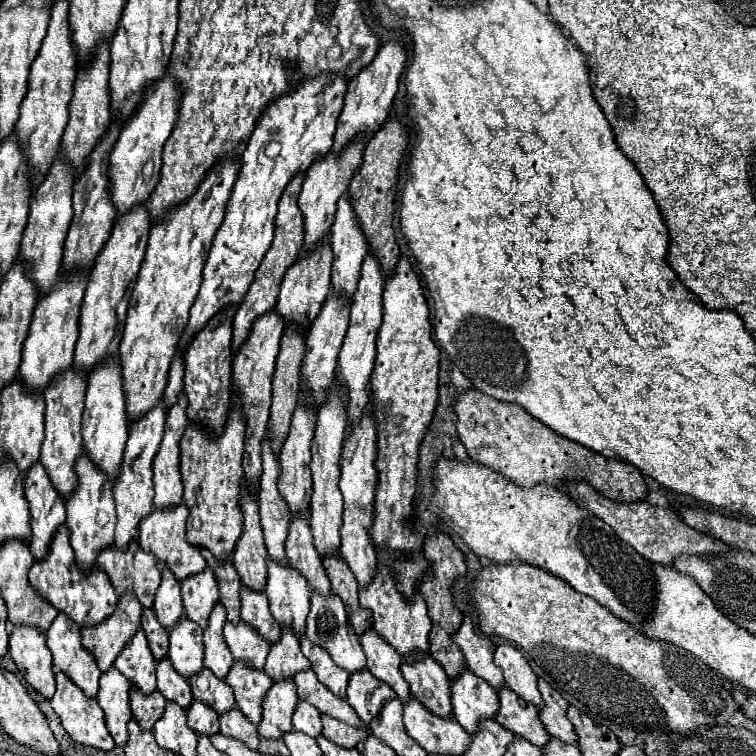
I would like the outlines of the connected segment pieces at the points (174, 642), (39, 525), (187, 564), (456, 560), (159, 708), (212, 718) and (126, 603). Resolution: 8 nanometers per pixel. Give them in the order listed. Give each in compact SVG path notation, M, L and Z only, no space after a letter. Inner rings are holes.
M180 620L170 630L170 652L168 660L172 662L174 670L184 678L194 676L204 668L202 664L204 646L202 646L202 628L190 620Z
M34 464L26 472L24 480L24 496L30 506L30 552L34 558L46 556L46 546L50 546L50 538L54 538L54 530L62 526L66 520L66 508L60 494L54 490L46 470L42 464Z
M184 504L174 508L164 508L164 510L154 508L150 518L144 518L144 522L140 524L140 534L138 534L138 546L142 546L144 552L154 554L160 568L172 570L178 582L206 568L206 560L202 558L200 550L186 540L186 518L188 518L188 508Z
M436 532L436 534L428 534L426 544L424 544L424 556L430 560L430 572L432 576L426 578L426 582L422 580L420 584L420 594L428 604L428 616L432 618L432 630L430 630L430 656L444 668L444 672L448 674L448 678L456 678L456 674L462 674L462 670L468 670L466 660L460 652L460 648L452 642L452 634L460 628L462 624L462 614L454 608L452 602L452 590L450 584L456 576L462 576L466 572L466 564L464 564L464 554L452 544L448 534Z
M134 686L130 690L132 718L138 720L142 730L152 730L154 728L154 722L164 712L164 704L166 704L166 698L162 698L162 694L158 694L158 692L152 692L152 694L146 696L140 690L136 690Z
M194 700L190 710L188 710L188 726L196 732L196 734L218 734L218 714L214 714L214 710L210 710L206 704Z
M124 594L116 612L106 622L82 630L82 646L94 656L102 672L114 664L114 658L118 658L126 642L140 628L140 616L142 608L134 594Z

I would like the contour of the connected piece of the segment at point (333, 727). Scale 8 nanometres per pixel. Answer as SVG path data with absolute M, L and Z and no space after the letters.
M322 716L322 722L324 722L324 736L326 740L334 742L336 746L340 748L356 748L358 742L364 742L366 740L366 730L360 730L360 728L352 728L352 726L346 726L334 718L328 718L328 716Z

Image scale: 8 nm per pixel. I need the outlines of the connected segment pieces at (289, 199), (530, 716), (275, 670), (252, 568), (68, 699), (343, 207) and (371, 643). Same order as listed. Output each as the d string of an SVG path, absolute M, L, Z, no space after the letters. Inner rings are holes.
M298 174L284 190L280 202L278 202L278 216L276 216L276 234L274 234L274 242L270 246L270 250L266 252L260 268L256 270L256 278L242 302L242 306L236 310L234 316L234 334L232 334L232 352L236 354L236 350L246 342L252 324L256 318L268 314L274 310L276 300L278 300L278 292L280 292L280 282L284 278L284 272L298 260L302 246L304 246L304 218L302 212L298 208L298 194L300 194L300 186L302 186L304 176Z
M502 688L498 692L498 698L500 710L496 714L496 722L542 750L550 742L550 736L538 716L538 708L524 702L522 698L518 698L518 694L512 694L512 690L508 688Z
M290 628L282 630L280 642L272 644L270 654L266 658L264 672L274 680L292 680L294 674L310 670L310 660L300 652L300 640L294 636Z
M246 486L242 490L242 514L244 532L234 548L234 568L238 570L240 580L248 590L262 592L268 574L268 552L260 528L258 502L256 496L246 490Z
M56 674L56 694L52 698L52 710L58 714L60 724L64 726L64 730L70 734L70 738L78 744L84 746L92 746L104 752L110 752L114 748L114 740L104 724L104 714L102 708L98 706L98 702L94 698L88 698L86 694L82 694L82 690L78 686L74 686L70 682L70 678L66 674Z
M344 194L338 200L338 212L332 224L330 244L334 252L332 290L352 300L360 280L362 262L368 254L368 246L366 238L362 238L362 230L358 230L358 220L354 218L354 210L350 210L348 194Z
M366 630L360 636L360 644L368 658L366 668L370 670L370 674L374 674L378 680L388 684L396 692L398 700L406 704L410 698L410 690L406 680L402 678L402 672L400 672L402 658L396 654L396 650L384 638L380 638L374 630Z

